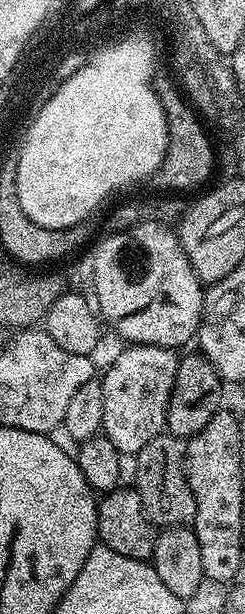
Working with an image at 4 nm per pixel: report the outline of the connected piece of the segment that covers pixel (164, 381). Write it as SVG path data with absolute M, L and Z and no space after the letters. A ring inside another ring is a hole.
M136 343L133 345L123 346L123 351L115 357L110 363L110 368L103 375L100 375L102 392L104 393L104 421L102 422L102 431L108 437L108 441L112 441L112 445L116 445L116 449L123 456L137 456L140 449L144 449L144 445L148 445L148 441L152 441L152 437L163 434L166 426L166 410L170 404L170 394L172 393L172 385L176 377L176 369L178 368L179 356L175 354L169 347L157 347L156 345L148 345L147 343Z

